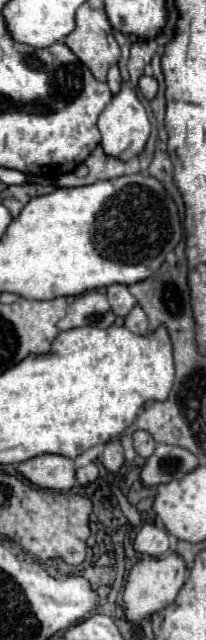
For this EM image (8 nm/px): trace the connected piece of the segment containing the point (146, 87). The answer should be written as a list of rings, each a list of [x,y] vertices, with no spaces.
[[[141,76],[139,78],[139,90],[147,100],[153,100],[157,94],[157,80],[151,76]]]

